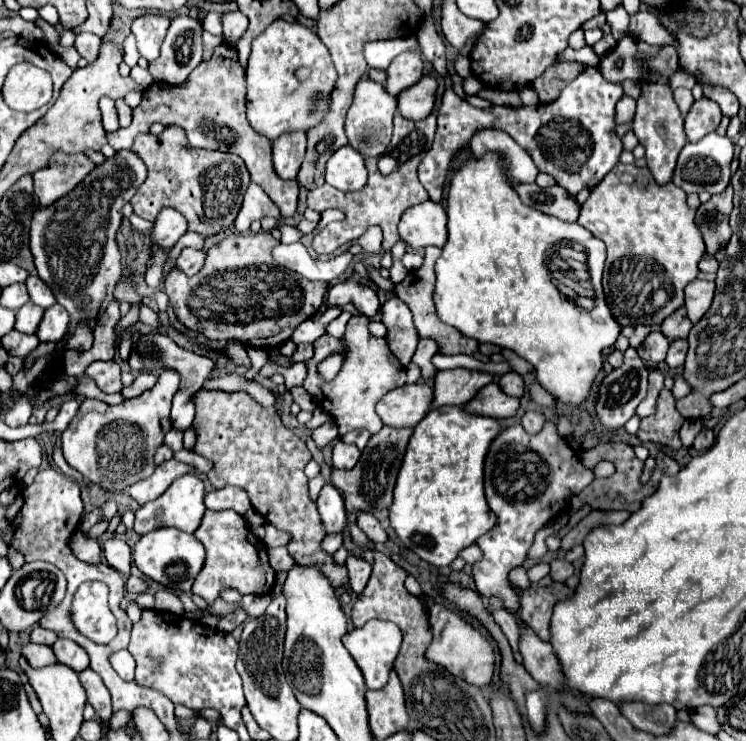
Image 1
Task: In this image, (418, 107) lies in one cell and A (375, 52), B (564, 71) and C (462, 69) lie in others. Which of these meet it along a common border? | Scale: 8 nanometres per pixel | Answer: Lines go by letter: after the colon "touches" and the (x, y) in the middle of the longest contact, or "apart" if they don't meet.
A: apart
B: apart
C: apart

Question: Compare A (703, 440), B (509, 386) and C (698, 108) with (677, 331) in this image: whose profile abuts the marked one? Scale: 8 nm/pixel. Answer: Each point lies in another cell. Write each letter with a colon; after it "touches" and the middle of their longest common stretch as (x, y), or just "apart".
A: apart
B: apart
C: apart

